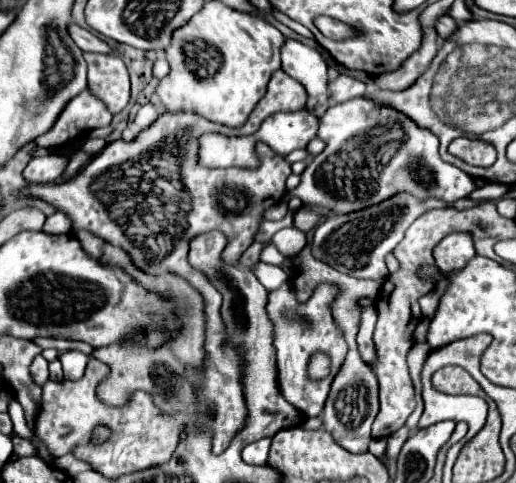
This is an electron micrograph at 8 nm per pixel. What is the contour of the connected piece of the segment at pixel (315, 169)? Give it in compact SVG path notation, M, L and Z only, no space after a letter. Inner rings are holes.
M364 97L332 105L320 117L318 139L322 139L326 147L304 169L302 183L292 191L292 195L298 197L304 205L318 205L332 213L352 213L370 205L378 205L386 201L386 197L394 197L394 193L414 193L414 197L420 197L420 201L426 201L426 197L440 197L440 201L446 201L446 205L452 207L454 201L468 197L476 189L474 177L440 159L438 137L434 133L420 129L406 115L390 107L380 107Z

